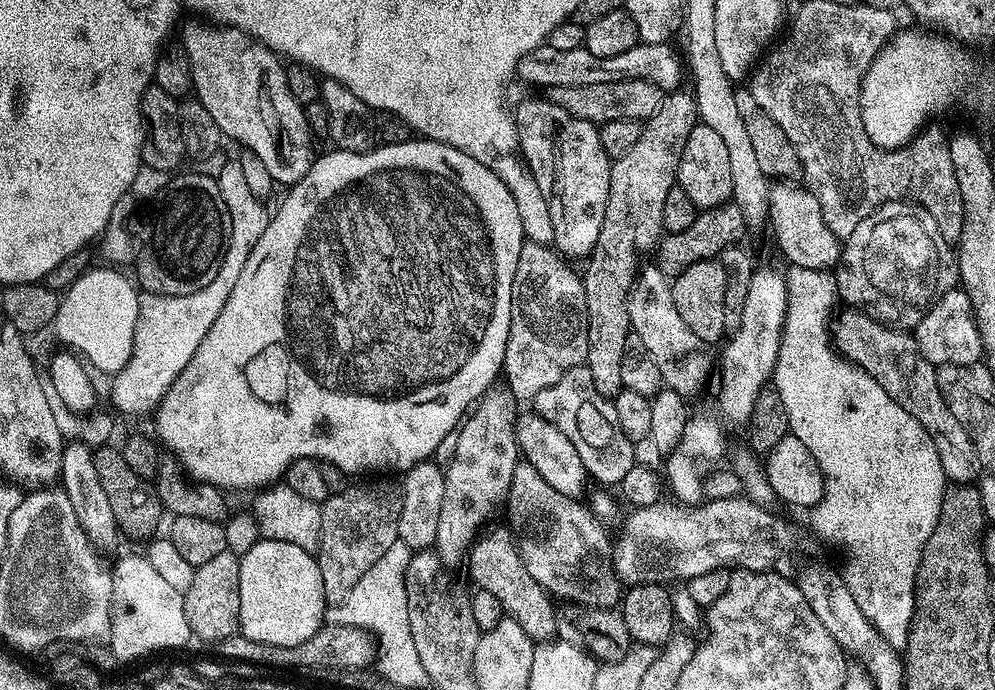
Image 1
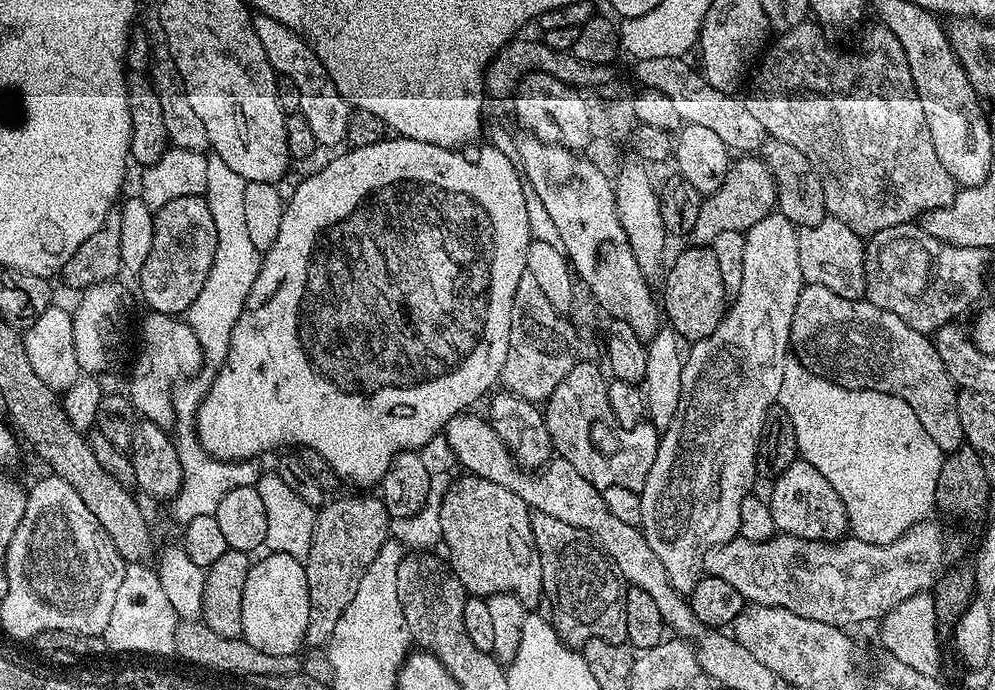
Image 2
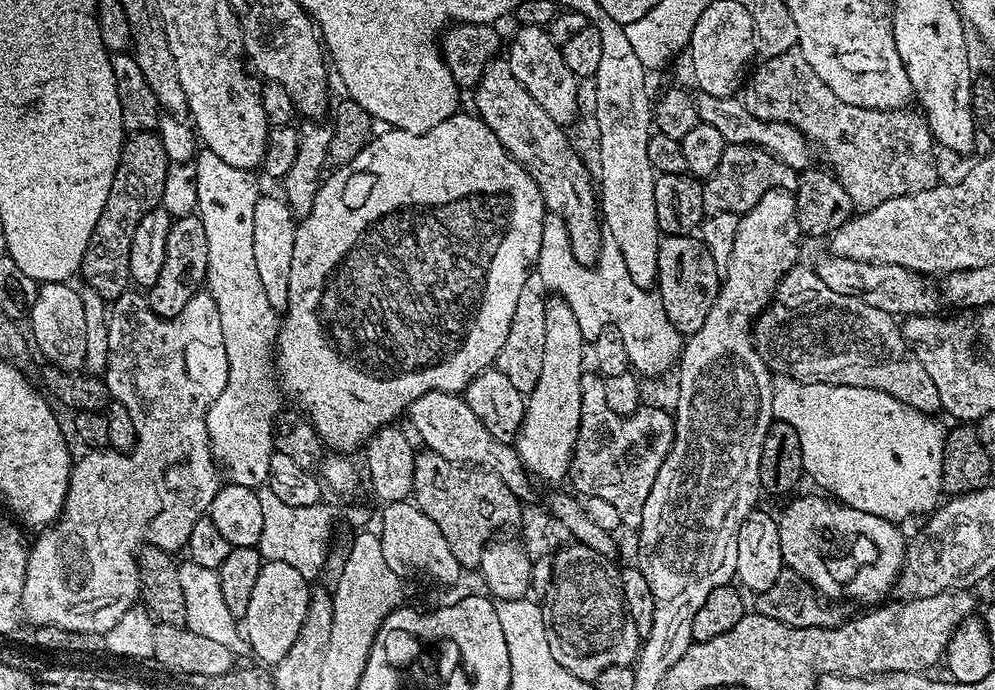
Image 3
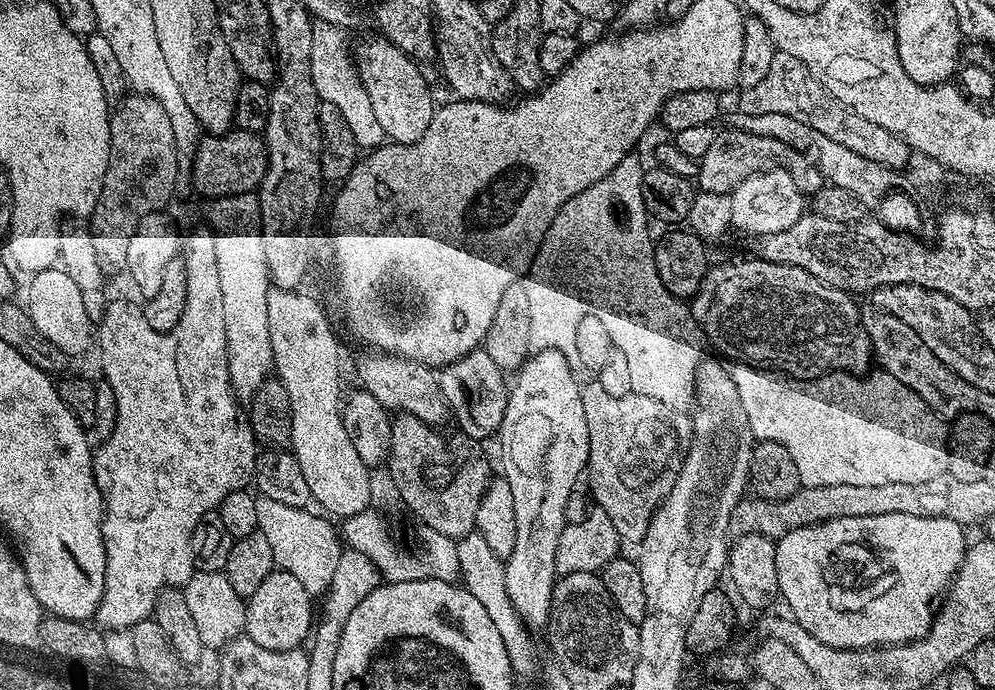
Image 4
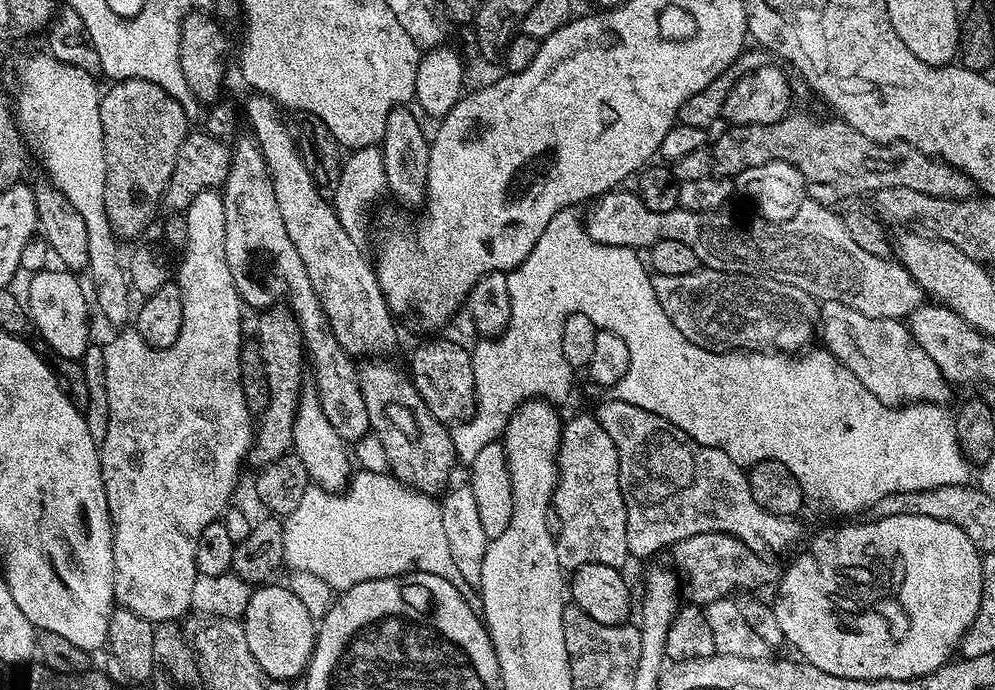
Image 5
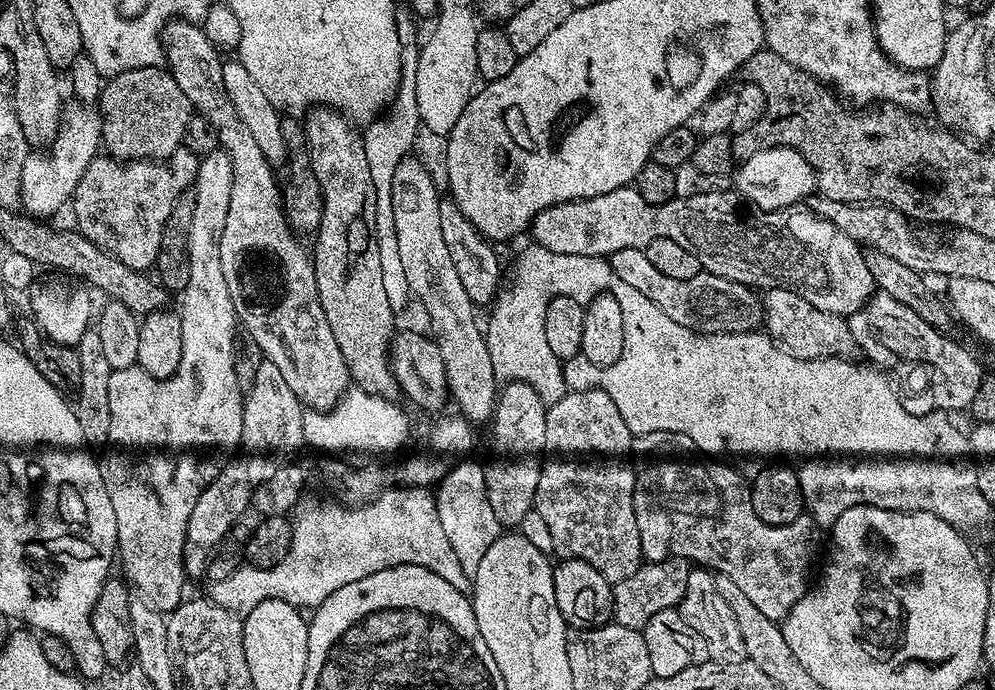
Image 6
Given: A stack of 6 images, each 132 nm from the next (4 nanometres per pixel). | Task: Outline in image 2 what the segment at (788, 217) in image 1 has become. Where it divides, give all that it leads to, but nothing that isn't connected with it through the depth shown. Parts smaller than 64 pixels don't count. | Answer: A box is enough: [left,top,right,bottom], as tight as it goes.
[798,218,865,300]

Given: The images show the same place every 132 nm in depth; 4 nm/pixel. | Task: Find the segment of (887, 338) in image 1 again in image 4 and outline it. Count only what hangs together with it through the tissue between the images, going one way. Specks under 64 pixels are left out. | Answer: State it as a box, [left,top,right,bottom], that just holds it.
[690,258,874,380]

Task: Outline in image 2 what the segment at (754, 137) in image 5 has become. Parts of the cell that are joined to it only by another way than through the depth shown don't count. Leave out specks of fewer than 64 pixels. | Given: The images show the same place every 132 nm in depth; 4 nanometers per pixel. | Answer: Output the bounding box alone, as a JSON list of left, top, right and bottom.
[690,154,776,246]

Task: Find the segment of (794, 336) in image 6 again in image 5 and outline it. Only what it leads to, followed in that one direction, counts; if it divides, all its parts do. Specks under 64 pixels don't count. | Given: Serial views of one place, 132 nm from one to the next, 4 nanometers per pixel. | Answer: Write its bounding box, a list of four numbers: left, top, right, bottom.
[818,300,954,407]

